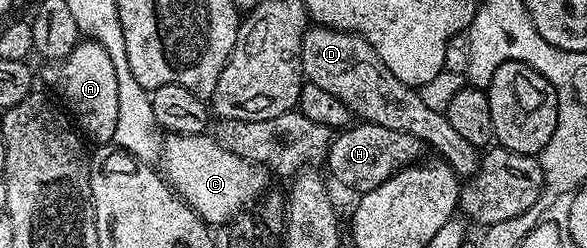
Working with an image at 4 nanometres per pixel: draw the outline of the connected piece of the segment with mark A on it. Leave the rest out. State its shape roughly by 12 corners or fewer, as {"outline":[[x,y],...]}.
{"outline":[[82,40],[54,86],[77,129],[113,143],[120,103],[112,56]]}

